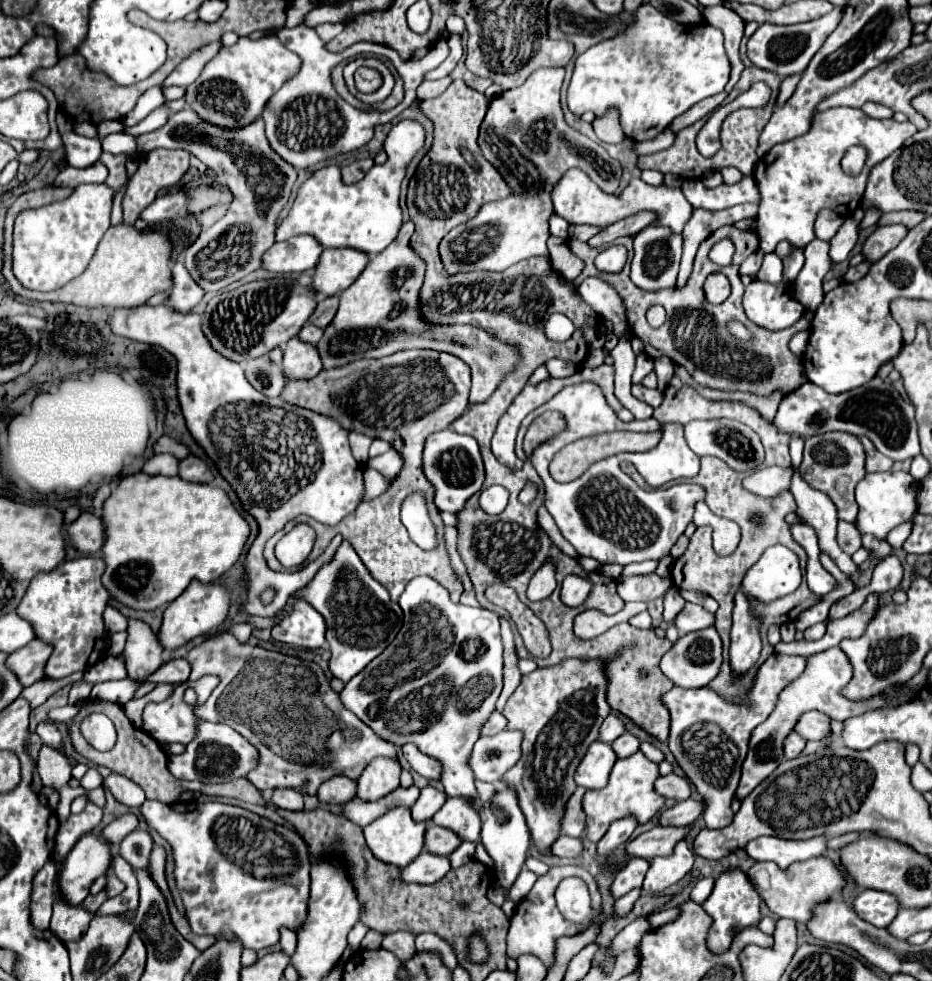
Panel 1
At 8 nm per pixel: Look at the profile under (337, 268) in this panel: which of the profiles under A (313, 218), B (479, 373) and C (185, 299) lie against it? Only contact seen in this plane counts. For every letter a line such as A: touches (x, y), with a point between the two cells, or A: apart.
A: touches (349, 248)
B: touches (355, 279)
C: apart

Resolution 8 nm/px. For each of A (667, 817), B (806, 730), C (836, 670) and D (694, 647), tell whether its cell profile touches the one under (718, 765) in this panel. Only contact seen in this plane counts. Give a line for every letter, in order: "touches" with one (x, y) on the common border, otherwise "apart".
A: touches (704, 805)
B: apart
C: touches (763, 722)
D: touches (689, 687)

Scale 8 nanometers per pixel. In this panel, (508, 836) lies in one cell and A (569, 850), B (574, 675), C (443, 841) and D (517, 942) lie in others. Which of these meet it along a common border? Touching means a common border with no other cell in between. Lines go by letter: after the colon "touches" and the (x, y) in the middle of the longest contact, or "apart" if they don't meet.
A: apart
B: touches (520, 809)
C: apart
D: touches (513, 911)

